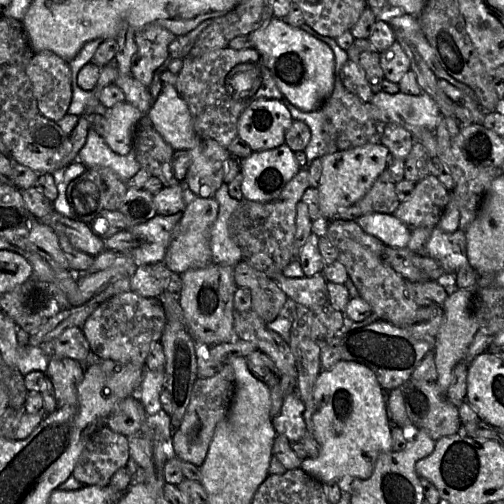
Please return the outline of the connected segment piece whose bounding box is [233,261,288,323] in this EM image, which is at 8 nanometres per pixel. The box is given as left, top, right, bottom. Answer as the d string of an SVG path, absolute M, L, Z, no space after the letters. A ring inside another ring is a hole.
M240 261L233 267L233 274L238 287L250 290L251 310L265 323L275 320L288 300L280 286L245 261Z

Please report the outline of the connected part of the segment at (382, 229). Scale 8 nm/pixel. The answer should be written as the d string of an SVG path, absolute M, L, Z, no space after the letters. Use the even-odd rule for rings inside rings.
M365 214L356 222L366 233L380 239L387 247L405 248L410 240L411 231L394 214Z

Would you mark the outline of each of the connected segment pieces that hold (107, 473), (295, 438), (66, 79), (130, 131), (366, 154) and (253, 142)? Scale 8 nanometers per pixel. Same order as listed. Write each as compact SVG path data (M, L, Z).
M102 425L92 434L81 451L72 476L84 486L96 485L104 487L110 484L115 472L127 465L129 461L128 438L112 431L108 426Z
M296 391L284 396L280 412L271 420L276 433L290 442L299 442L307 433L304 410L305 406Z
M51 51L33 55L26 67L40 114L57 122L62 119L72 99L69 62Z
M120 102L105 110L104 140L112 151L126 155L133 149L134 132L143 114L128 102Z
M380 142L366 143L321 157L322 171L317 188L319 207L323 218L336 218L335 216L340 209L359 201L369 191L378 176L387 168L390 159L389 149Z
M259 99L241 113L238 120L238 137L246 142L253 152L273 149L285 143L285 134L293 119L287 107L276 99Z

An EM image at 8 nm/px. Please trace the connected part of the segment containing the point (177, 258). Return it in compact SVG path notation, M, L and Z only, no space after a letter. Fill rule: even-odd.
M197 196L182 211L182 217L173 231L163 263L173 272L182 274L189 269L203 268L212 262L210 249L211 227L217 218L219 204L213 198Z

